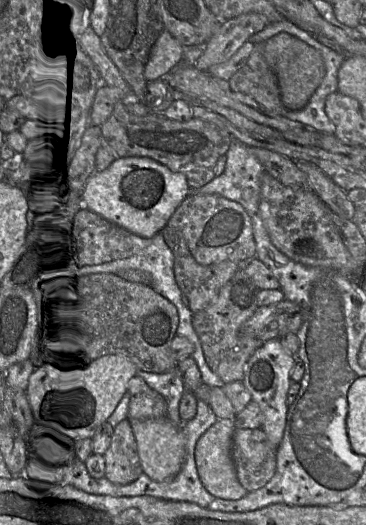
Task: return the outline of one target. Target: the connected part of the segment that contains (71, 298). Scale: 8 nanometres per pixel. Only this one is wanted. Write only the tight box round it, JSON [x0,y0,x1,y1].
[30,273,178,373]

